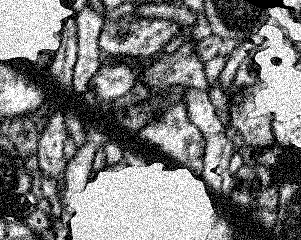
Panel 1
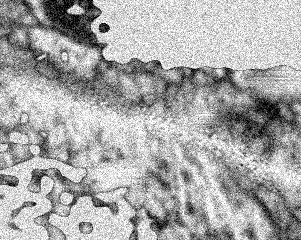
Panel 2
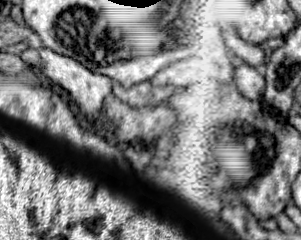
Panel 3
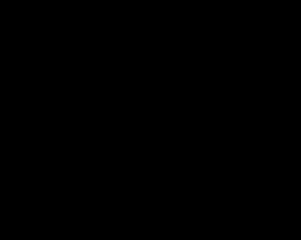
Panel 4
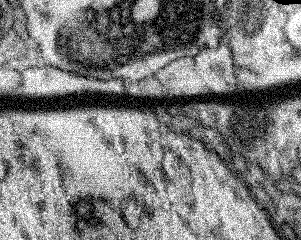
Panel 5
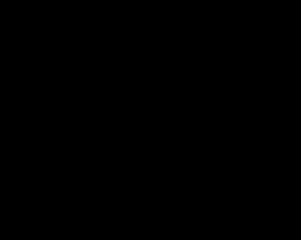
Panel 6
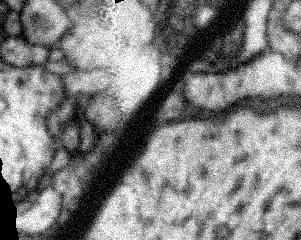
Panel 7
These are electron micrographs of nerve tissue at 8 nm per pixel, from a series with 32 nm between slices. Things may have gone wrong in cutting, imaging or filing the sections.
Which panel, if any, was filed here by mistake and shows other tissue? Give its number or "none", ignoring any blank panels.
1

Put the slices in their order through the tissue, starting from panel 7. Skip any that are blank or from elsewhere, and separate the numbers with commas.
7, 5, 3, 2

